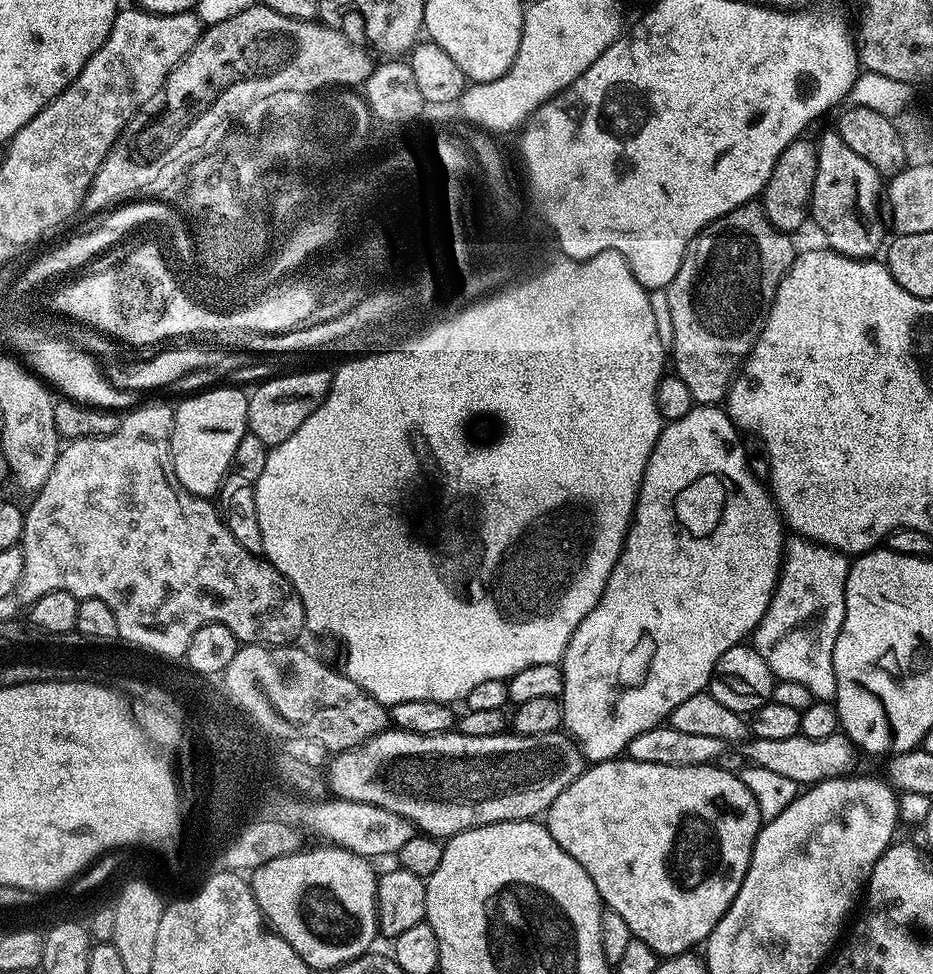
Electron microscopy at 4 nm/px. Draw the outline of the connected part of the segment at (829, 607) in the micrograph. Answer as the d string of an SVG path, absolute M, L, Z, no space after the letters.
M792 538L787 541L784 562L780 569L780 580L772 595L770 606L762 622L752 633L750 640L767 664L771 664L776 680L789 680L806 686L816 700L831 701L836 695L834 674L834 642L840 633L846 610L846 578L849 557L837 548L828 548L815 540Z

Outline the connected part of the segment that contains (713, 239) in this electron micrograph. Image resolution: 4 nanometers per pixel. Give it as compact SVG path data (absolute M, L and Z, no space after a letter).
M756 202L730 210L730 214L708 224L688 243L682 266L678 266L678 274L674 274L672 283L667 287L673 322L670 364L676 367L673 368L674 374L682 378L690 394L694 394L697 405L716 406L727 397L732 381L764 328L778 294L778 286L788 275L797 255L792 236L777 230L766 218L763 207Z

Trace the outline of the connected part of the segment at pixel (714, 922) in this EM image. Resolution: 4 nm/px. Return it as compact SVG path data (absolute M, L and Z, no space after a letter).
M617 758L602 760L585 767L580 777L570 782L570 786L566 786L566 790L562 790L562 794L558 794L558 798L554 798L554 802L548 807L546 827L548 833L554 838L554 842L558 842L558 846L562 846L562 850L566 850L570 858L574 858L574 862L578 862L578 866L582 866L582 870L590 874L590 882L594 882L601 901L618 914L622 914L626 926L630 926L633 937L646 942L646 946L650 946L650 950L654 950L657 957L667 958L703 945L708 935L714 930L714 926L718 926L718 922L724 917L730 902L734 902L742 886L762 821L758 802L754 802L754 794L746 790L746 786L741 782L737 773L728 772L722 766L709 762L679 768L678 766L658 766L654 762Z

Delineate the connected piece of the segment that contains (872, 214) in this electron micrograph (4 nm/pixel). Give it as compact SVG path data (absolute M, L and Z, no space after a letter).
M829 128L820 140L817 139L816 145L818 174L809 208L811 219L826 231L831 250L856 259L869 259L876 254L882 240L882 226L876 210L877 195L882 192L881 173L846 146L834 128Z

